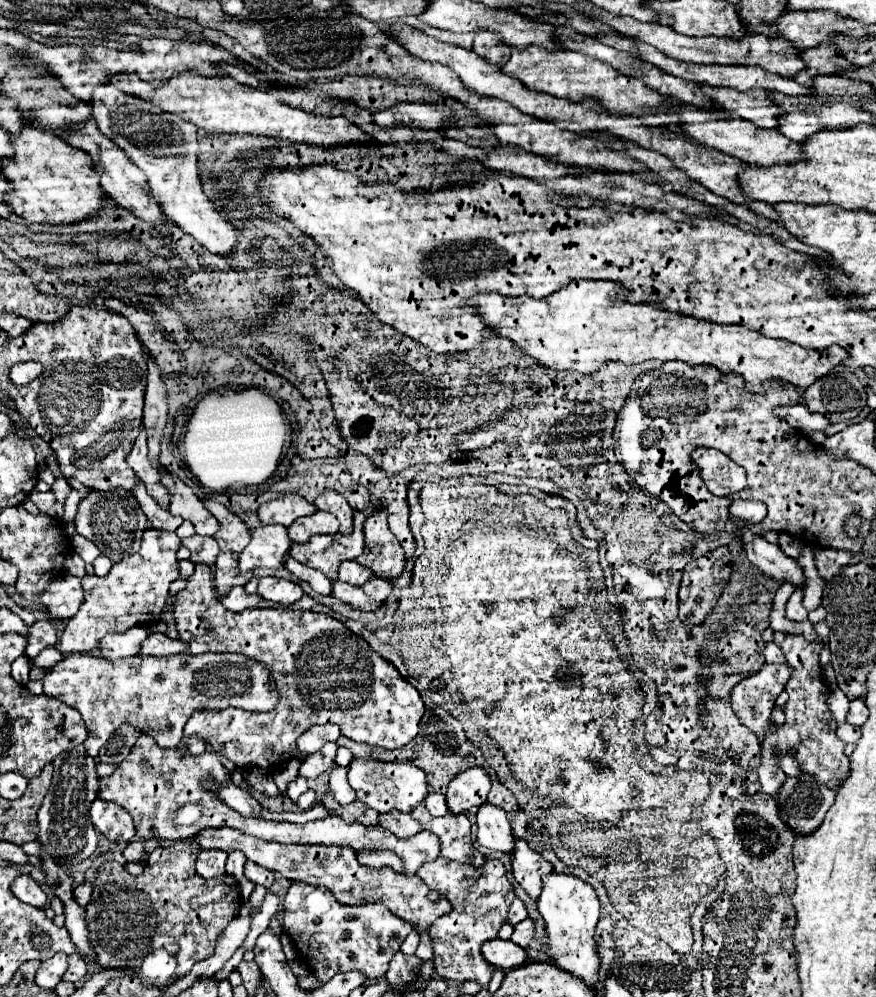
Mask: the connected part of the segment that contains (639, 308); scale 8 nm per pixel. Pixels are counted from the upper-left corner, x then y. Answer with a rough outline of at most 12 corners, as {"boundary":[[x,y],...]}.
{"boundary":[[574,280],[468,304],[552,370],[682,360],[808,388],[848,358]]}

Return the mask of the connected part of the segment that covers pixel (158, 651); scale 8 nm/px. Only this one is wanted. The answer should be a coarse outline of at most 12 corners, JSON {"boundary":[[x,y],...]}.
{"boundary":[[150,632],[140,656],[172,656],[186,652],[180,638]]}

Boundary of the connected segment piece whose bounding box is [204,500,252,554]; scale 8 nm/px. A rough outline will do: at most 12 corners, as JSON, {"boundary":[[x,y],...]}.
{"boundary":[[216,500],[204,504],[220,522],[220,550],[240,554],[250,528]]}

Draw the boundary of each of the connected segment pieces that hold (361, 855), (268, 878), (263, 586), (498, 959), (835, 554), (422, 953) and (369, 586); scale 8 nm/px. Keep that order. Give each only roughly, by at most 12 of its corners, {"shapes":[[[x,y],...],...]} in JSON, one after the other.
{"shapes":[[[358,850],[356,858],[362,866],[388,866],[404,874],[402,860],[394,852]],[[248,862],[244,876],[266,890],[274,884],[276,874],[268,868]],[[260,578],[258,596],[290,606],[304,592],[296,582]],[[488,940],[482,956],[510,970],[526,962],[528,952],[512,940]],[[818,548],[814,564],[824,580],[846,566],[846,552]],[[428,932],[420,934],[416,956],[420,960],[432,960],[432,944]],[[336,580],[332,594],[356,610],[374,612],[392,592],[390,580],[360,588]]]}

